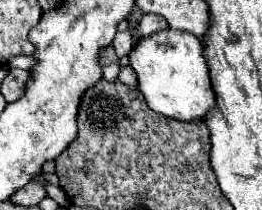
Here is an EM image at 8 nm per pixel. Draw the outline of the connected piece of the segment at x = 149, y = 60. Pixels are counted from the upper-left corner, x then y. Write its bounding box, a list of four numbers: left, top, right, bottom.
[129,30,215,120]

